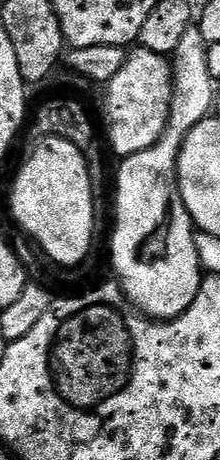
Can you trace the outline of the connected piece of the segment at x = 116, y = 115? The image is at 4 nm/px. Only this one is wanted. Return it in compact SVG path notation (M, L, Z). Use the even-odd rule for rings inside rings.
M134 50L127 54L123 68L104 87L106 131L110 134L110 147L118 157L135 155L156 145L168 125L174 92L174 68L171 60L151 51Z

